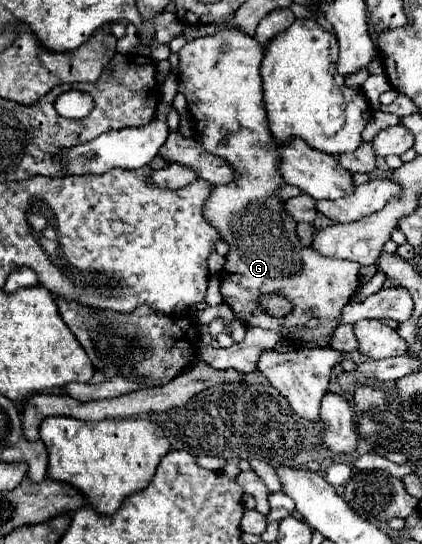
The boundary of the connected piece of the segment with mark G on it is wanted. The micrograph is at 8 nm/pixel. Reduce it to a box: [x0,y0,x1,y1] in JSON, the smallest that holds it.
[179,28,361,348]

